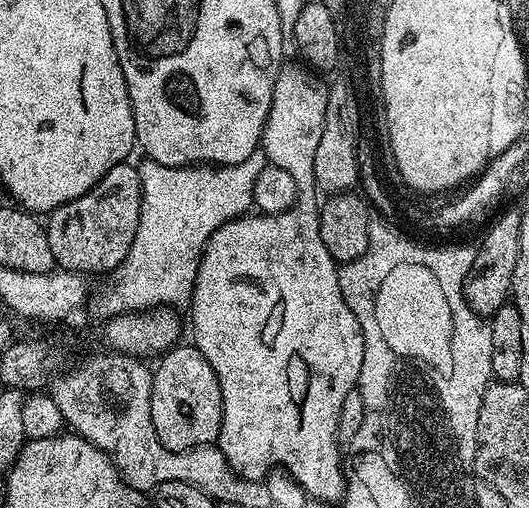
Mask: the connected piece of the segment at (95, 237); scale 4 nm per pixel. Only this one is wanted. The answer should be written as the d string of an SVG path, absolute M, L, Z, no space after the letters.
M127 161L108 169L88 193L49 212L44 226L55 264L61 270L77 271L87 277L113 273L124 257L128 257L128 249L132 249L132 237L136 237L136 225L140 221L141 200L140 173L133 162Z

